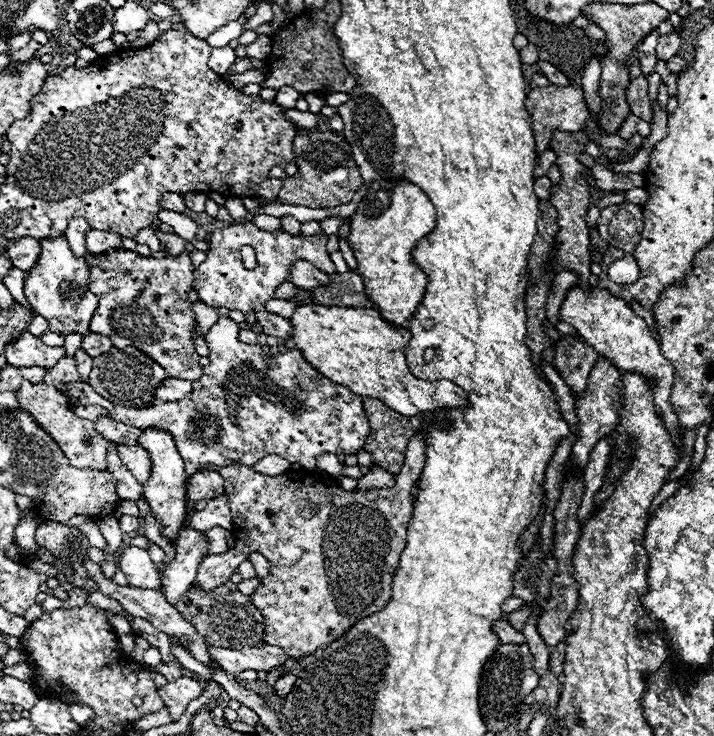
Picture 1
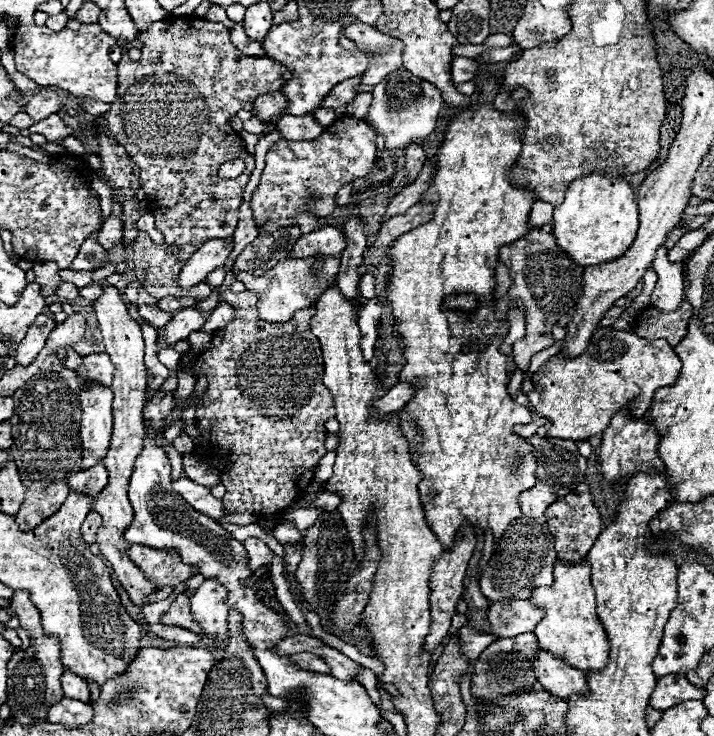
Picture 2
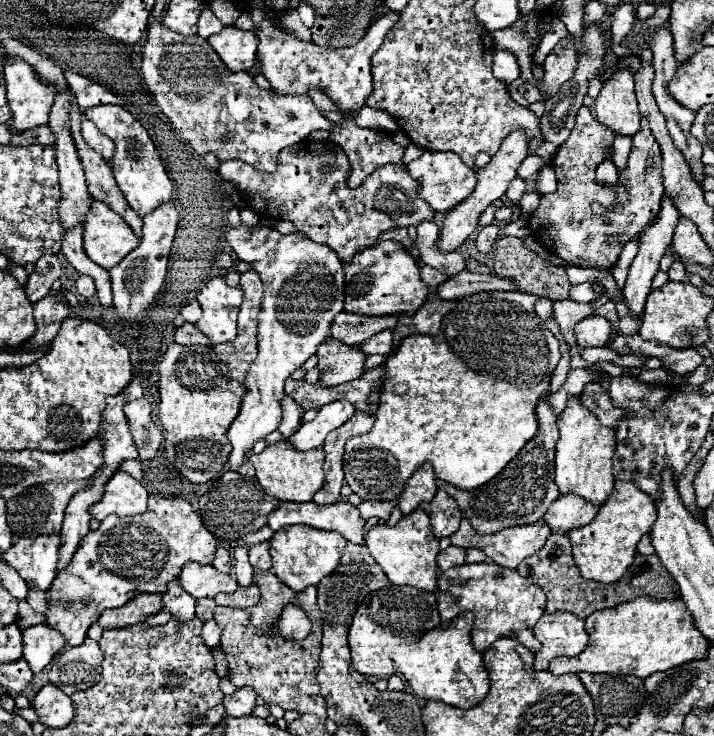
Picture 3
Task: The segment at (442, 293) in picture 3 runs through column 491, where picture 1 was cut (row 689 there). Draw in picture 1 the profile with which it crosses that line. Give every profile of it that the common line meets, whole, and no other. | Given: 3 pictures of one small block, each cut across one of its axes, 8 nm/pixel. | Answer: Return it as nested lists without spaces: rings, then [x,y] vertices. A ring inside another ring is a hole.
[[[286,674],[286,676],[278,678],[278,682],[274,684],[274,692],[276,692],[280,698],[284,698],[284,696],[292,690],[294,682],[296,682],[296,676],[294,676],[294,674]]]

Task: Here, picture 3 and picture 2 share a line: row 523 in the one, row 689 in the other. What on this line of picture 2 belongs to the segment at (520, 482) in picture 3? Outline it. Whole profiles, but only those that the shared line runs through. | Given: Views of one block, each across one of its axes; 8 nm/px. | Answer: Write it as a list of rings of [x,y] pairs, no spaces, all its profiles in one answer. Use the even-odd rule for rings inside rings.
[[[526,632],[514,638],[500,638],[494,644],[490,644],[474,662],[474,670],[470,676],[472,696],[482,700],[496,700],[506,694],[522,694],[522,692],[534,690],[536,676],[530,660],[534,660],[534,656],[538,654],[538,648],[540,646],[534,632]]]

